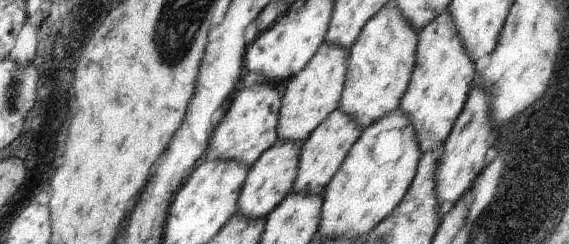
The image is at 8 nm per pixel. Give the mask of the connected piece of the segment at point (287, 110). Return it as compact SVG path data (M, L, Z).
M324 42L310 60L308 66L287 82L285 98L282 99L279 117L279 137L282 140L304 143L329 115L341 107L349 73L349 51L338 44Z

